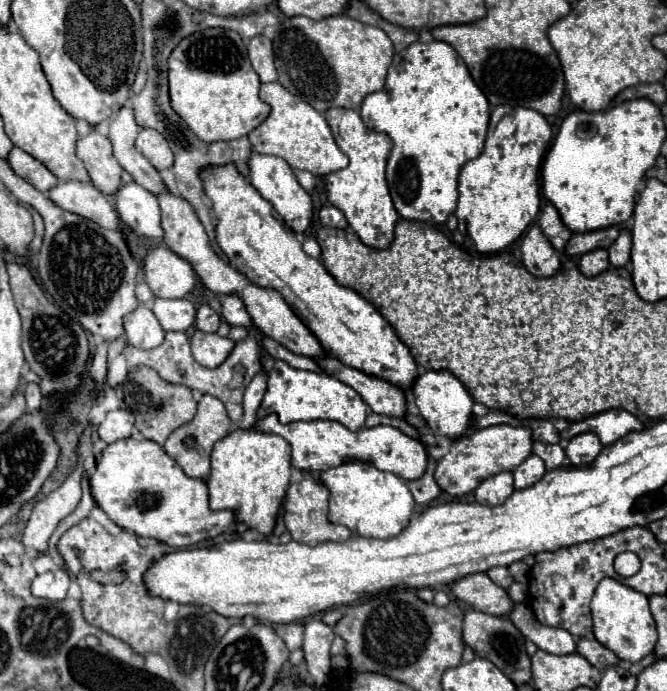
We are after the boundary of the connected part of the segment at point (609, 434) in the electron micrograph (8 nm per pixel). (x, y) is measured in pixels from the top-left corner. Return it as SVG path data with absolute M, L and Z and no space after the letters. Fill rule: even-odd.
M608 409L604 413L588 417L584 421L572 423L570 429L562 431L562 437L570 439L572 435L592 431L592 433L598 435L598 439L604 445L612 445L618 439L622 439L624 435L628 435L632 431L640 431L640 429L644 429L644 425L636 415L632 415L632 413L624 411L624 409Z

